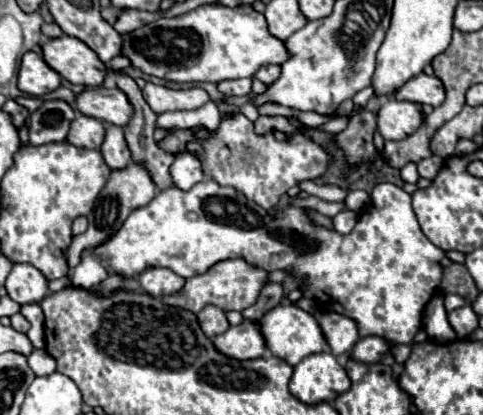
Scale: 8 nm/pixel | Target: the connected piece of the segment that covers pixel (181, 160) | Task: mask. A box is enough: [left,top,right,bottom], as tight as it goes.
[169,153,205,191]

